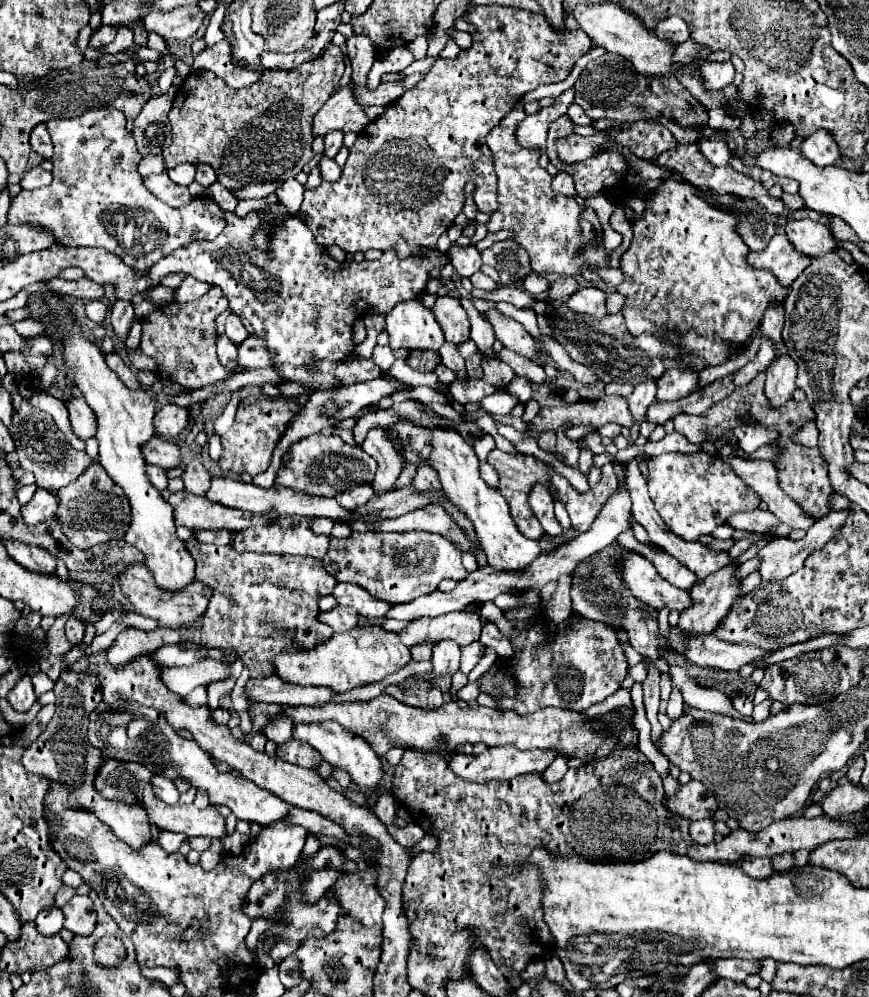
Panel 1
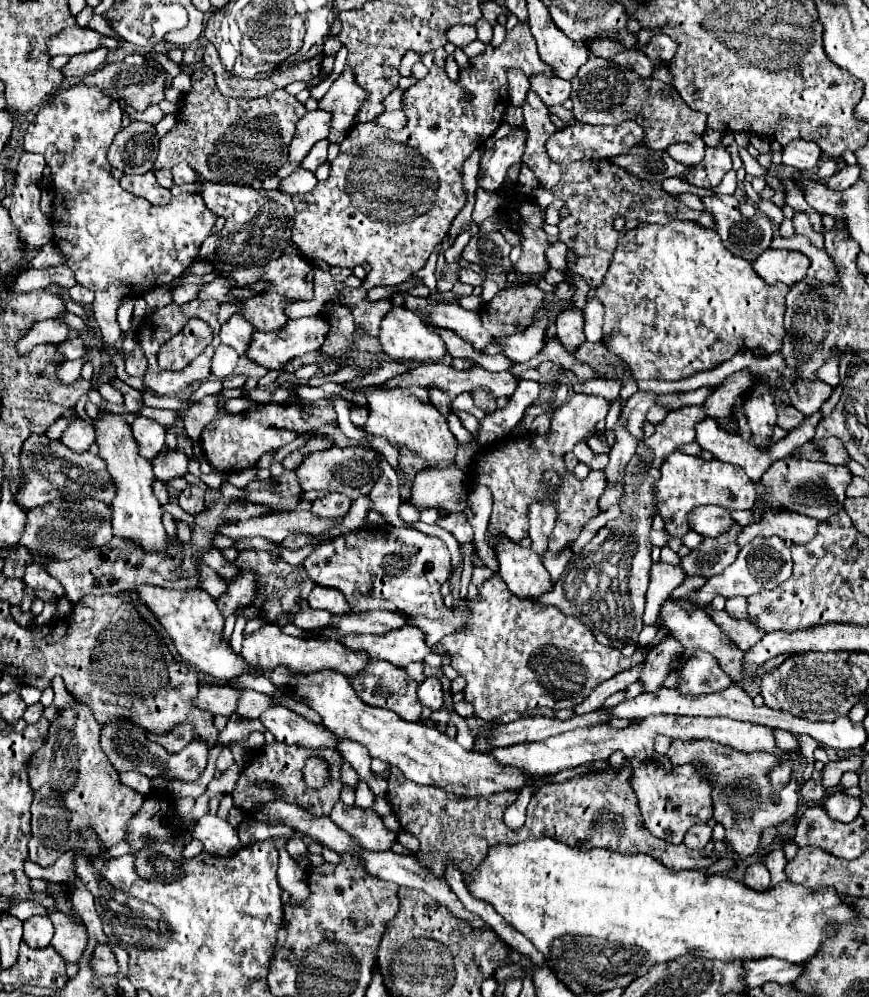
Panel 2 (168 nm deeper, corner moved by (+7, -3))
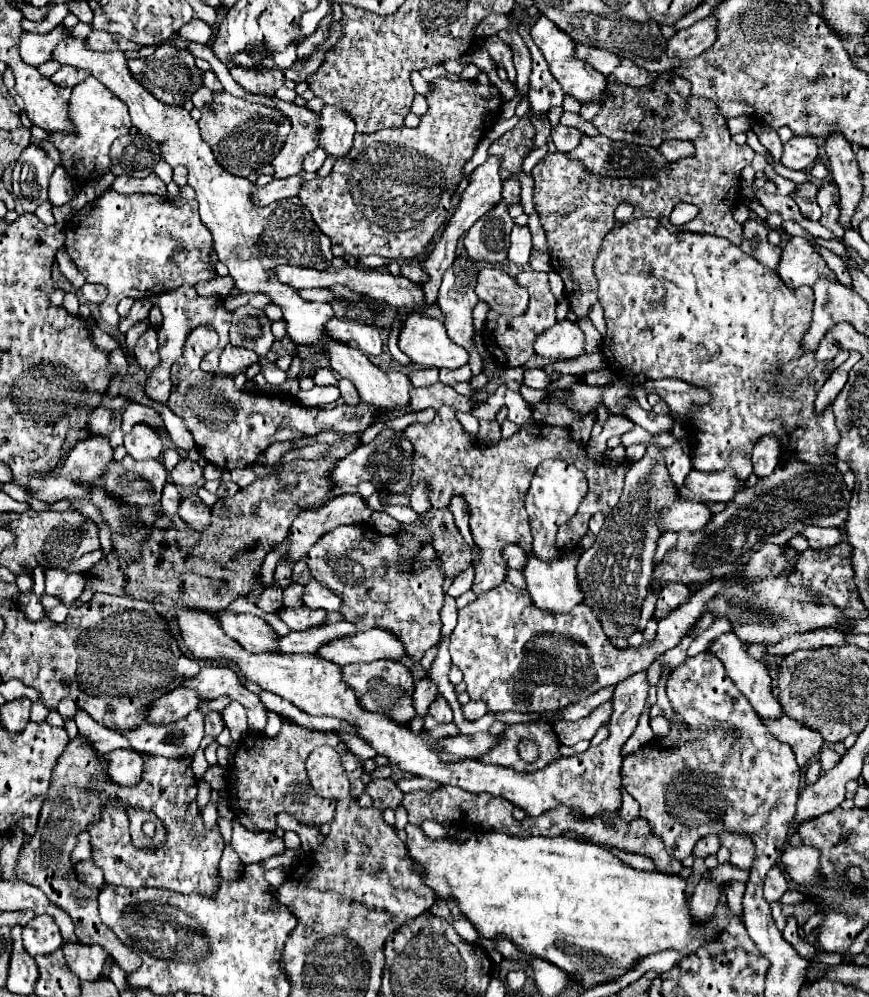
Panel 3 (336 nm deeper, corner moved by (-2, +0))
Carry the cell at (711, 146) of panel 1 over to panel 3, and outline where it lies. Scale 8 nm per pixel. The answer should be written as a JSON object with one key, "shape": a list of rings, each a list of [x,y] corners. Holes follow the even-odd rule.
{"shape":[[[665,141],[659,151],[665,153],[669,161],[677,161],[683,157],[691,157],[691,153],[695,153],[695,147],[693,141]]]}

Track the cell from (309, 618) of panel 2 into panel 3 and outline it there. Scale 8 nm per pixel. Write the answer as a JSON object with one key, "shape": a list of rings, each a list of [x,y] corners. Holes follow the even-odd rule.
{"shape":[[[285,607],[281,611],[281,621],[285,621],[293,631],[303,631],[315,625],[321,625],[325,621],[323,609],[307,609],[307,607],[297,607],[297,609],[289,609]]]}

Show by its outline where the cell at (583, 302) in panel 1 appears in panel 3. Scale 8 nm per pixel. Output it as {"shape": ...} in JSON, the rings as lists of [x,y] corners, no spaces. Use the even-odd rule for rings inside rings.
{"shape":[[[563,319],[535,341],[535,353],[539,355],[537,367],[545,367],[553,359],[575,359],[585,353],[585,335],[577,323]]]}

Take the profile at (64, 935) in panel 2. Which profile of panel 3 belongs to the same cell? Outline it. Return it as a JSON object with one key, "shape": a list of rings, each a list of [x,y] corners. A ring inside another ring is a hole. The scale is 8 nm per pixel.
{"shape":[[[77,941],[77,945],[61,945],[63,955],[71,967],[73,973],[81,981],[95,981],[101,975],[103,963],[109,957],[109,953],[99,945],[85,945]]]}

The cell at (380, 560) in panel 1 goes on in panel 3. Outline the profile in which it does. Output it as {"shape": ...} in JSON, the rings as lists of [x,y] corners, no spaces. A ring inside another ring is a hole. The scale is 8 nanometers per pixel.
{"shape":[[[345,525],[325,533],[311,547],[305,563],[321,585],[343,599],[341,615],[347,621],[353,621],[359,631],[371,627],[393,631],[405,643],[407,655],[419,661],[441,637],[441,607],[445,599],[443,575],[427,577],[427,573],[443,573],[443,569],[431,543],[423,543],[415,557],[411,557],[415,575],[399,569],[399,553],[403,553],[403,545],[395,541],[395,535],[381,535],[373,531],[371,525]],[[331,579],[339,585],[331,585]]]}

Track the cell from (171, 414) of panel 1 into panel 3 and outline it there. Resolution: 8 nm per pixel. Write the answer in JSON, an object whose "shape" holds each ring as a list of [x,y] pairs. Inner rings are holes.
{"shape":[[[137,423],[129,435],[125,435],[125,449],[127,453],[141,461],[141,459],[159,459],[163,453],[163,439],[161,431],[143,423]]]}

